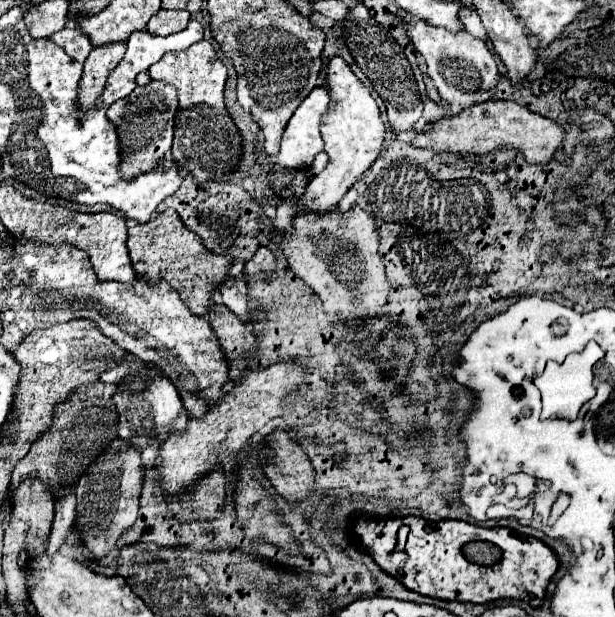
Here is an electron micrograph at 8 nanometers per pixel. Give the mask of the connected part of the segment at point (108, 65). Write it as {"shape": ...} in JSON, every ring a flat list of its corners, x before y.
{"shape":[[107,44,93,48,83,64,83,76,77,90,77,106,93,108,101,92,105,90,107,78,117,68,125,54,125,44]]}

